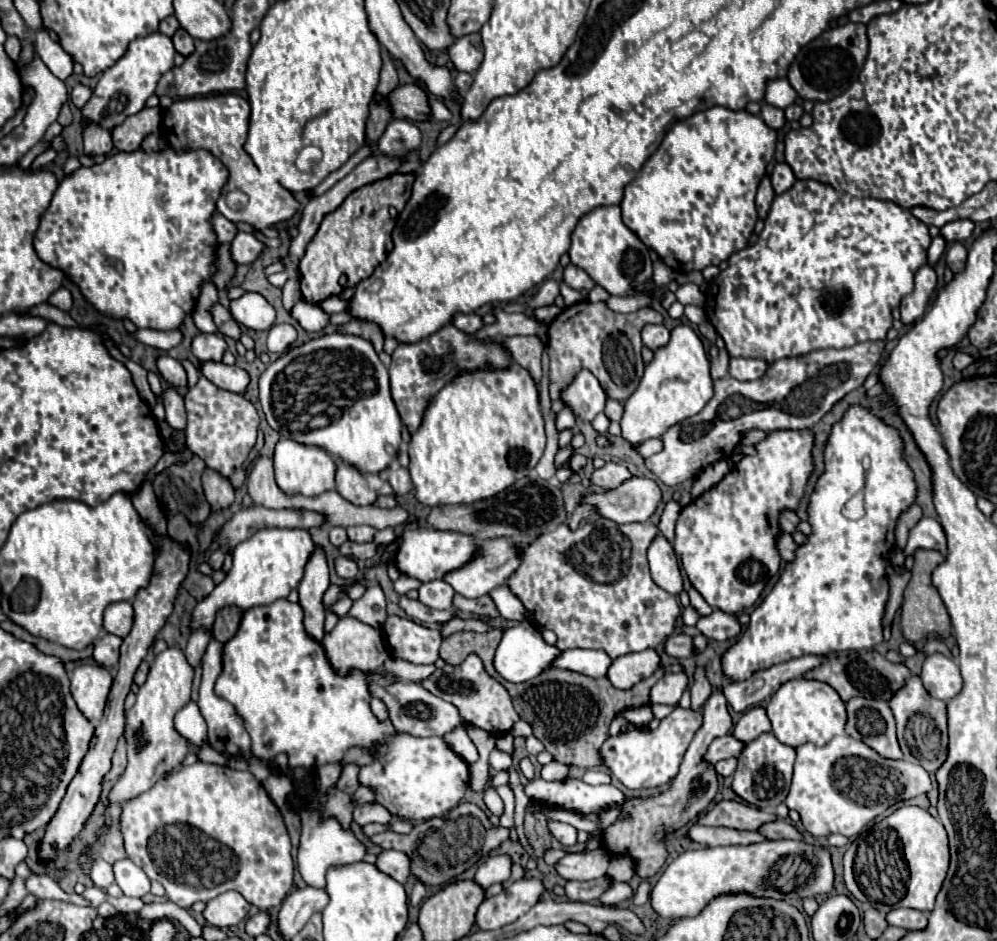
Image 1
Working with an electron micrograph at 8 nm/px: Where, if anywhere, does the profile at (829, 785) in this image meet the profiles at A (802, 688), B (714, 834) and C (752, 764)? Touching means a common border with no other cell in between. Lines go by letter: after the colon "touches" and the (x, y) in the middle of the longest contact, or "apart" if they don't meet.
A: touches (823, 744)
B: apart
C: touches (792, 774)

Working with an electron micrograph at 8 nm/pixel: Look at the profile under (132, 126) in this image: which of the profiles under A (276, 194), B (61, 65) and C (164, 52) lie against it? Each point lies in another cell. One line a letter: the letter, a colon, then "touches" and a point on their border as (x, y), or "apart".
A: touches (161, 120)
B: apart
C: touches (126, 117)

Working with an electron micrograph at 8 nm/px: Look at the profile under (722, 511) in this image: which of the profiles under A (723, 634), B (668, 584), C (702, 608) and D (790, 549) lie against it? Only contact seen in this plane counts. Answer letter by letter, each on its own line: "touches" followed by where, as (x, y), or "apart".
A: touches (724, 612)
B: touches (673, 549)
C: touches (703, 598)
D: touches (778, 547)

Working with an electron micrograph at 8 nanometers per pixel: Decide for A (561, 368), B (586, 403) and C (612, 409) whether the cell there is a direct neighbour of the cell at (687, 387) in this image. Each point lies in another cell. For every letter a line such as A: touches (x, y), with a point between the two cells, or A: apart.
A: touches (638, 384)
B: apart
C: touches (622, 413)

